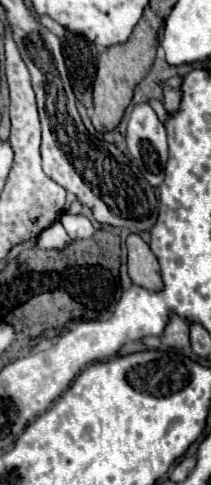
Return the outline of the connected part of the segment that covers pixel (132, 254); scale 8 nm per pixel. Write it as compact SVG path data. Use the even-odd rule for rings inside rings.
M128 235L126 247L128 247L128 275L132 283L148 291L160 291L162 289L160 265L152 249L144 243L140 235Z

